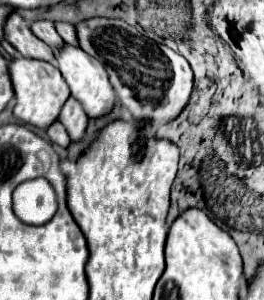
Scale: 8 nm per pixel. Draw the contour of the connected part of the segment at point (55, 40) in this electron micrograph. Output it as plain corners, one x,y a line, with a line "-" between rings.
46,19
32,21
30,29
32,29
32,33
34,33
38,39
42,39
44,43
48,43
54,51
56,51
60,45
64,45
64,41
62,41
62,37
56,33
52,21
46,21

